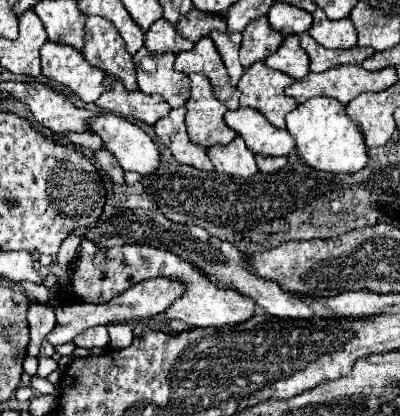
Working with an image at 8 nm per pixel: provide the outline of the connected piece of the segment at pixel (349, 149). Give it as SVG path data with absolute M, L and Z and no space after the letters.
M319 96L299 104L287 116L287 130L295 140L299 158L317 172L355 174L367 164L367 146L361 132L345 114L345 106L333 98Z

